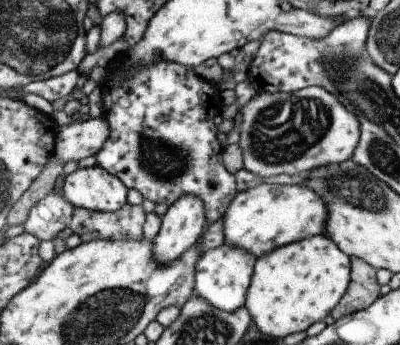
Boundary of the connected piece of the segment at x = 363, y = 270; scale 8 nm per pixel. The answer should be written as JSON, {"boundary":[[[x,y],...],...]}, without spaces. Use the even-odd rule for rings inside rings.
{"boundary":[[[350,257],[350,275],[347,290],[331,309],[333,320],[367,308],[380,294],[375,281],[375,271],[367,262]]]}

